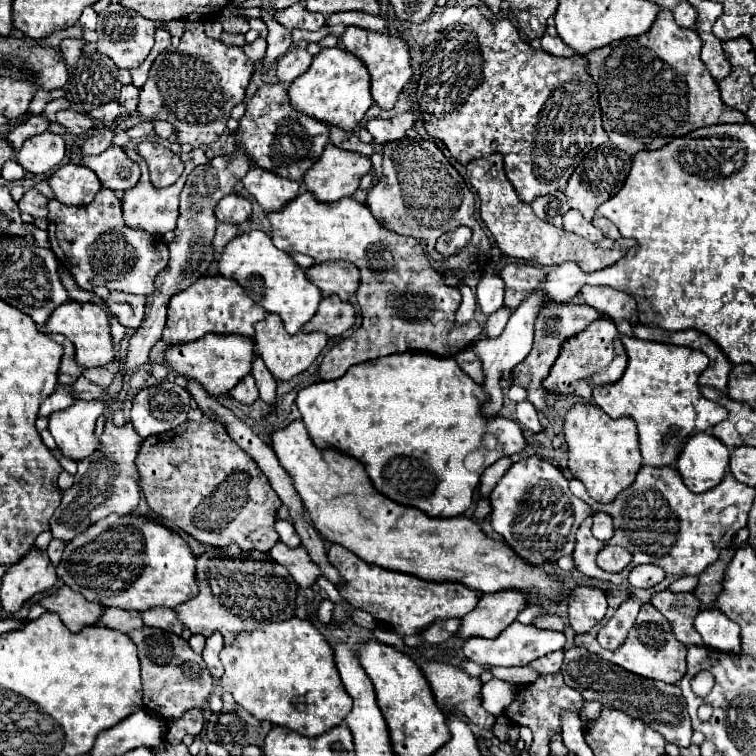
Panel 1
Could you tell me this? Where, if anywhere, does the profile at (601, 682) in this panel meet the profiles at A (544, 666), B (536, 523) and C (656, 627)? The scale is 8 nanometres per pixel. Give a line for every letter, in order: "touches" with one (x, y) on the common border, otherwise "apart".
A: touches (562, 661)
B: apart
C: touches (624, 668)

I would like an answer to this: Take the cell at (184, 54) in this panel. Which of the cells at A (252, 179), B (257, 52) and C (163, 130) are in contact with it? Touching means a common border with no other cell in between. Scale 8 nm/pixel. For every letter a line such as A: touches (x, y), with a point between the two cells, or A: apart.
A: apart
B: touches (247, 56)
C: touches (170, 124)

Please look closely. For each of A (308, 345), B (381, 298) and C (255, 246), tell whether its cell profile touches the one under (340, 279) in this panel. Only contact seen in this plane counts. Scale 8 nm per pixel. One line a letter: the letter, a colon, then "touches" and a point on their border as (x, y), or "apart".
A: apart
B: touches (352, 264)
C: touches (313, 283)

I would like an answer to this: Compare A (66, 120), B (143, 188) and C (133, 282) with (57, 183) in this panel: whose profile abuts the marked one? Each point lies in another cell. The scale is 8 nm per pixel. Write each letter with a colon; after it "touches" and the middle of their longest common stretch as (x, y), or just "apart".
A: apart
B: apart
C: touches (79, 204)

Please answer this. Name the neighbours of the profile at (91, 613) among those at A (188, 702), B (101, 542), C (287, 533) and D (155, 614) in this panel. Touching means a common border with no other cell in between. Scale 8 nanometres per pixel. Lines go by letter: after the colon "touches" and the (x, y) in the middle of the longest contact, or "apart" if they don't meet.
A: touches (99, 615)
B: touches (83, 596)
C: apart
D: apart

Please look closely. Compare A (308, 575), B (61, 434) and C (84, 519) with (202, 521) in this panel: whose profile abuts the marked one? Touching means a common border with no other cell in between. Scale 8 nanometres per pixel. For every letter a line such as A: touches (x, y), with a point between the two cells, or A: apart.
A: touches (271, 546)
B: apart
C: touches (137, 466)

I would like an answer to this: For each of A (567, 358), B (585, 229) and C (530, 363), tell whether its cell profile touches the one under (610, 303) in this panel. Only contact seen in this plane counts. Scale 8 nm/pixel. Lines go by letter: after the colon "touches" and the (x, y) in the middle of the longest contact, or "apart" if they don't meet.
A: touches (615, 324)
B: apart
C: touches (597, 310)

